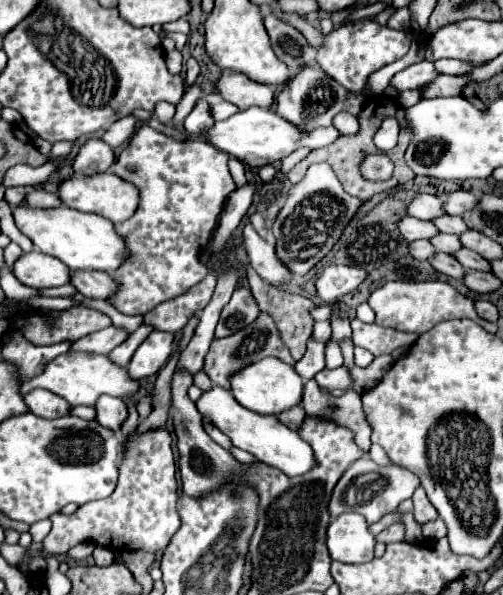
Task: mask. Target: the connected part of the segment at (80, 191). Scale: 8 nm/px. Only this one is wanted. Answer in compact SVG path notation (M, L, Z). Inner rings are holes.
M112 172L94 174L94 176L66 178L58 186L58 198L62 200L64 206L70 206L70 208L76 208L76 210L82 210L82 212L100 214L100 216L104 216L106 220L110 220L114 224L124 222L126 218L130 218L134 214L136 206L138 206L138 190L130 182L118 178Z

